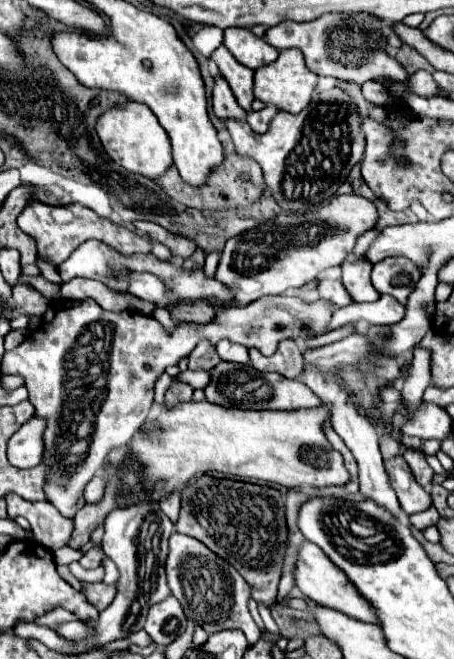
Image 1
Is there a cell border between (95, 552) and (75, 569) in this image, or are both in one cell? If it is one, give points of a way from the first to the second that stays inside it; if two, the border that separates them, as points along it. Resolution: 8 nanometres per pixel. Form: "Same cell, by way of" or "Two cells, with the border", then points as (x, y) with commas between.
Two cells, with the border (79, 562), (79, 564), (84, 569), (91, 570), (95, 569), (96, 567), (99, 567), (102, 564)

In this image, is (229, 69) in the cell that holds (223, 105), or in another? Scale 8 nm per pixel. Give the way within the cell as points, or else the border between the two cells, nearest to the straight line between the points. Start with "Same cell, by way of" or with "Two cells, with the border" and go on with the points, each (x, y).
Two cells, with the border (217, 75), (222, 76), (228, 82), (238, 105), (250, 113)

